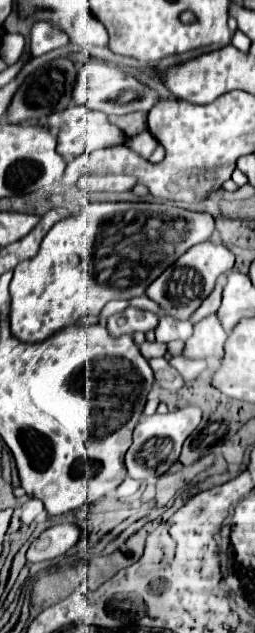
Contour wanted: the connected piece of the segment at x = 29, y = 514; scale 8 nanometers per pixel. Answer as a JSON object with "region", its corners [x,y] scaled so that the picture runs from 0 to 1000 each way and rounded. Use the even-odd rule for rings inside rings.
{"region":[[[114,787],[90,799],[82,799],[82,825],[90,828],[122,828],[129,818],[169,809],[169,793],[153,787]]]}

